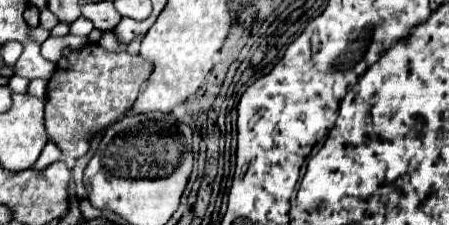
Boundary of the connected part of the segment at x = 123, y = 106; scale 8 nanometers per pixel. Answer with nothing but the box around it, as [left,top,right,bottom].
[46,43,152,159]

